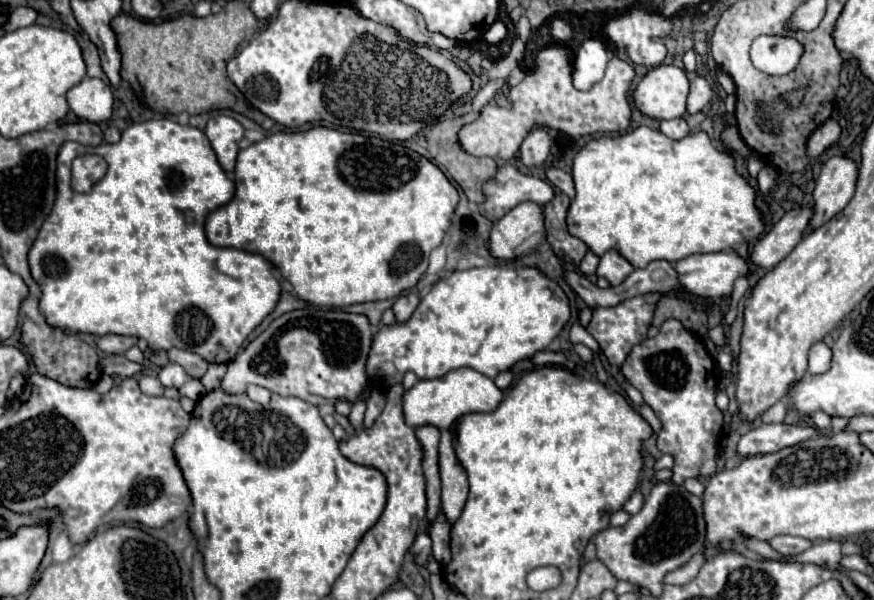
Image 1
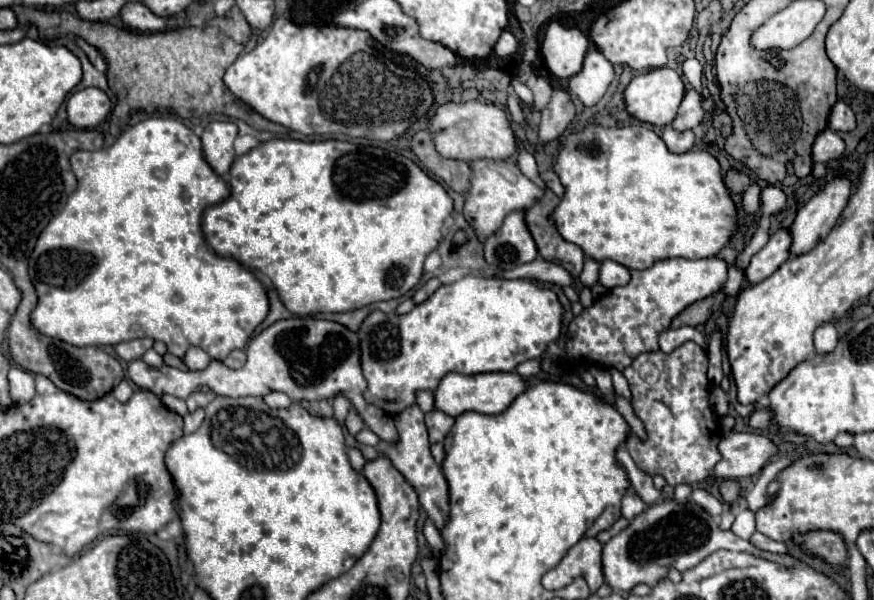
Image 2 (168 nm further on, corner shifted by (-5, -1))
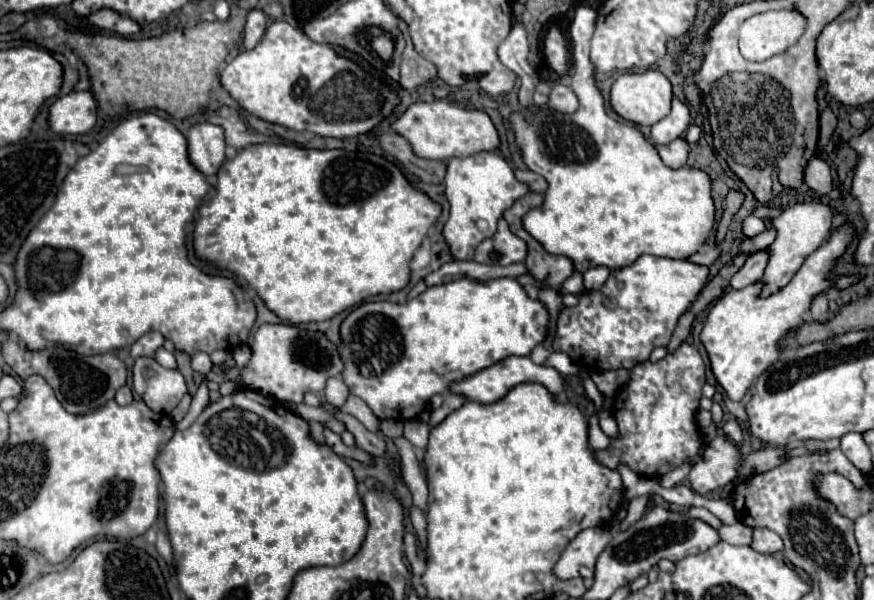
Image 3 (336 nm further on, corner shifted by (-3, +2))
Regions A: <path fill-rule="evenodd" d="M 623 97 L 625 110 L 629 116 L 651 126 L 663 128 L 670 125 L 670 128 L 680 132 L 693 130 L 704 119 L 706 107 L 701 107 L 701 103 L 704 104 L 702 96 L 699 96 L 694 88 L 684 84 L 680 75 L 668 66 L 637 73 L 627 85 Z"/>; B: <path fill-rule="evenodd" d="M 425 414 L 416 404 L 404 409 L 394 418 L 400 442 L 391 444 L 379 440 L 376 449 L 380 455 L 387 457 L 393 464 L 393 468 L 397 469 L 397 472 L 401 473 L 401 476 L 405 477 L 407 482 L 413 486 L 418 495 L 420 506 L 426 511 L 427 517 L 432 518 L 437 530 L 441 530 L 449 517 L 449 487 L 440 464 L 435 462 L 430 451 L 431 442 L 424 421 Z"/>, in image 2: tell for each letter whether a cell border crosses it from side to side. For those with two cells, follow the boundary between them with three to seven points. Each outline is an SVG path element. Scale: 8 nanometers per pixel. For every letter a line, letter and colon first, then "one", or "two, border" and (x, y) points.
A: two, border (687, 86), (678, 105), (670, 124)
B: one

